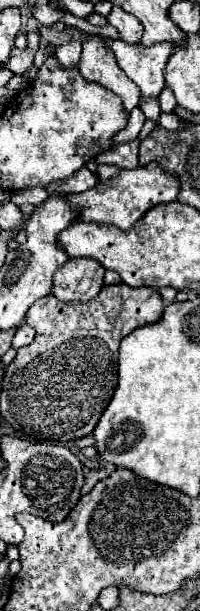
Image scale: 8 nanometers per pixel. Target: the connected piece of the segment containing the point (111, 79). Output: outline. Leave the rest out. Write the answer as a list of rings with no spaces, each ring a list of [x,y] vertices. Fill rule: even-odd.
[[[96,35],[88,37],[82,43],[82,47],[84,49],[78,63],[80,75],[90,83],[98,83],[114,91],[122,99],[124,109],[130,113],[140,103],[140,89],[136,89],[132,79],[120,73],[120,67],[116,65],[116,57],[112,49],[108,49],[104,41],[100,41],[100,37]]]

